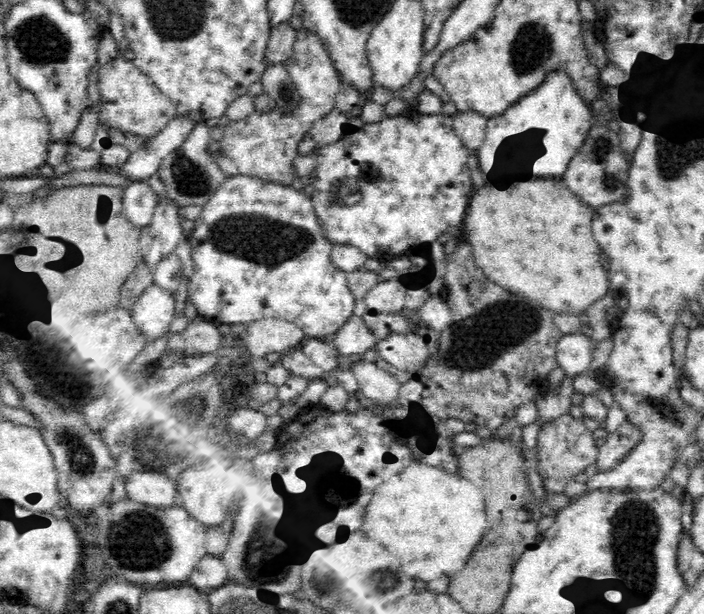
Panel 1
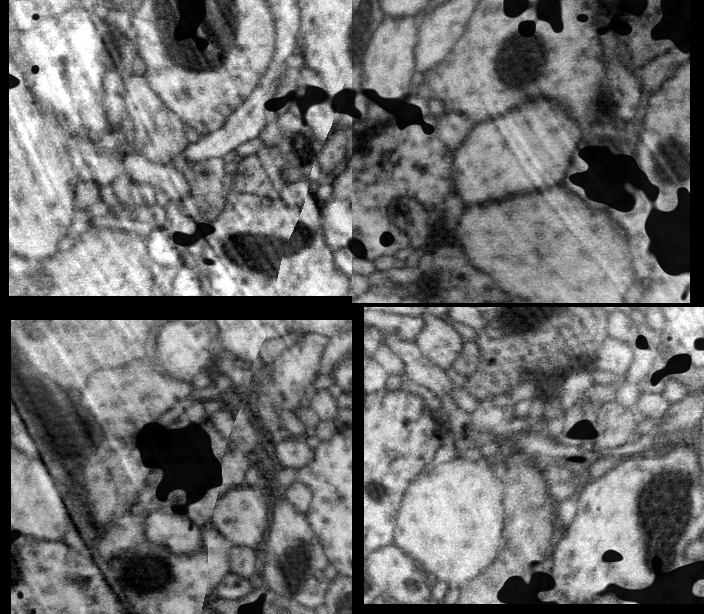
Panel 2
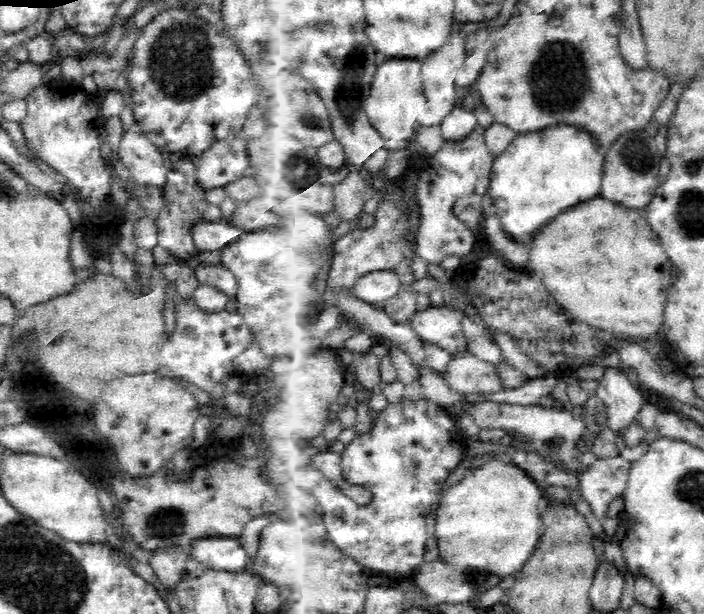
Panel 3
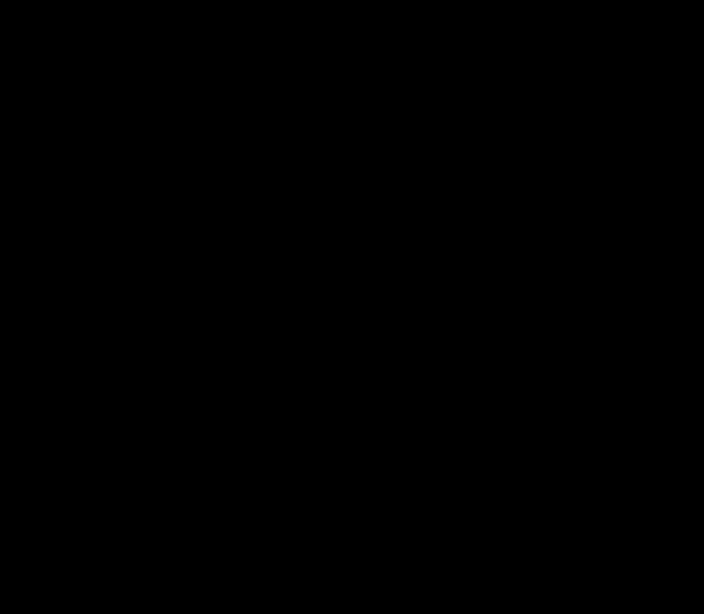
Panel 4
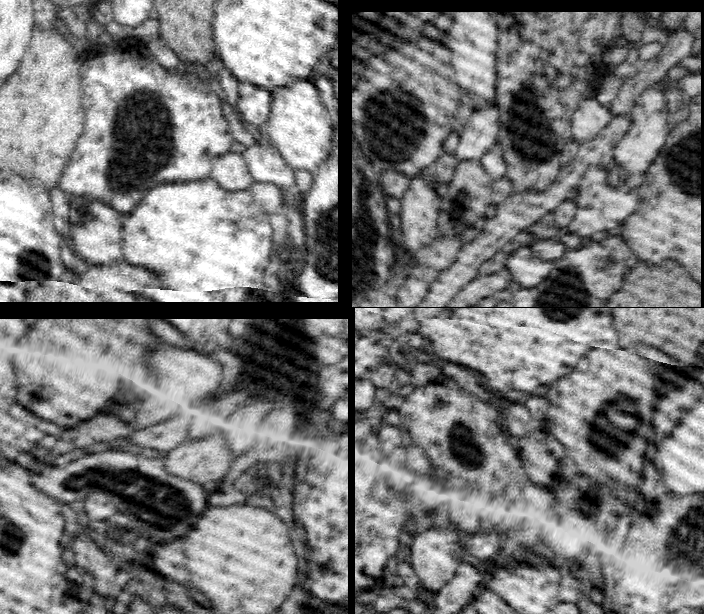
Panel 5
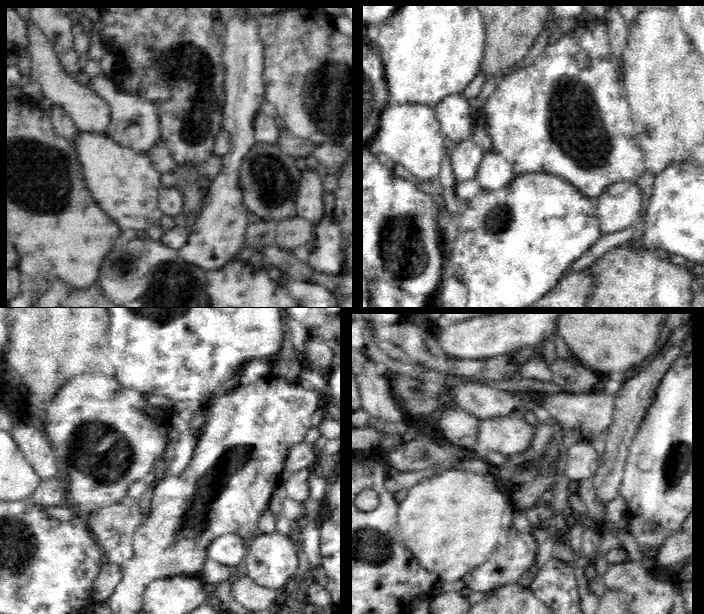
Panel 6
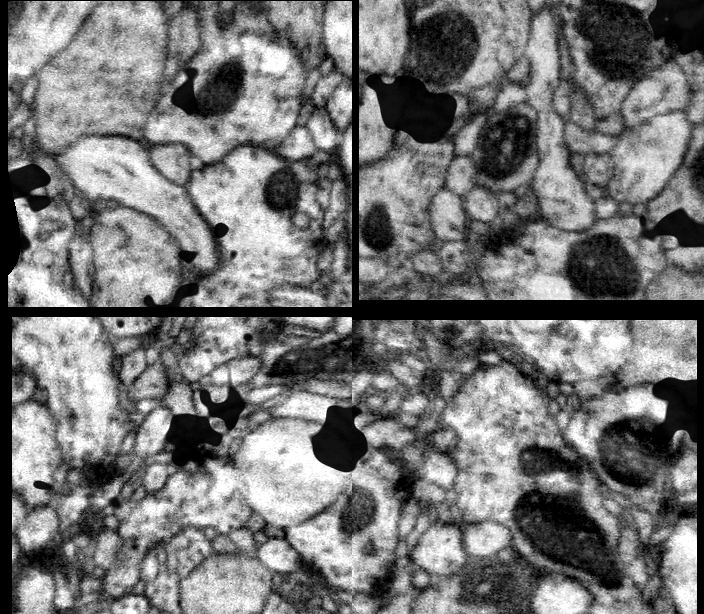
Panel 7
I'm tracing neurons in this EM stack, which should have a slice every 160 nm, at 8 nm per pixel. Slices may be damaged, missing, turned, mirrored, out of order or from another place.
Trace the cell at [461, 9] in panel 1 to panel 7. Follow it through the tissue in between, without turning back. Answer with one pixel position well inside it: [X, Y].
[343, 104]

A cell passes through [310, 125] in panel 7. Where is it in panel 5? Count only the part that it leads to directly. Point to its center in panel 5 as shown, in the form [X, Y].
[264, 163]

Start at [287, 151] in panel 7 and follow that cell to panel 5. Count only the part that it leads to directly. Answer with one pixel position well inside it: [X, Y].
[231, 173]

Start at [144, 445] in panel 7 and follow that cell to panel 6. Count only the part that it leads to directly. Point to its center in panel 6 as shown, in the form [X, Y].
[583, 460]

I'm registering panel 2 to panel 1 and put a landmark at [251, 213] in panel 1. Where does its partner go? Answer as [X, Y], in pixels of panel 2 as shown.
[260, 236]

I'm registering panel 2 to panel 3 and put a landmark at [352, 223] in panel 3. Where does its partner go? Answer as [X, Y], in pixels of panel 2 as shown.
[326, 202]

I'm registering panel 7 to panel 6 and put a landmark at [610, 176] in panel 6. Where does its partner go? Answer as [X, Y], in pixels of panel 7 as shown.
[185, 136]

